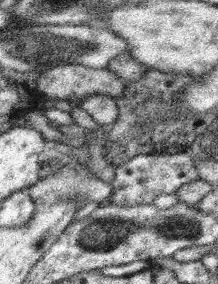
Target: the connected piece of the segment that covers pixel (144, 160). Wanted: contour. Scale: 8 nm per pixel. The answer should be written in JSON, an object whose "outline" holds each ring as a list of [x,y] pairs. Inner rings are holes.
{"outline":[[[189,150],[175,154],[136,154],[127,162],[111,168],[110,204],[115,206],[149,204],[159,194],[174,193],[182,184],[198,178],[194,160],[195,157]]]}

